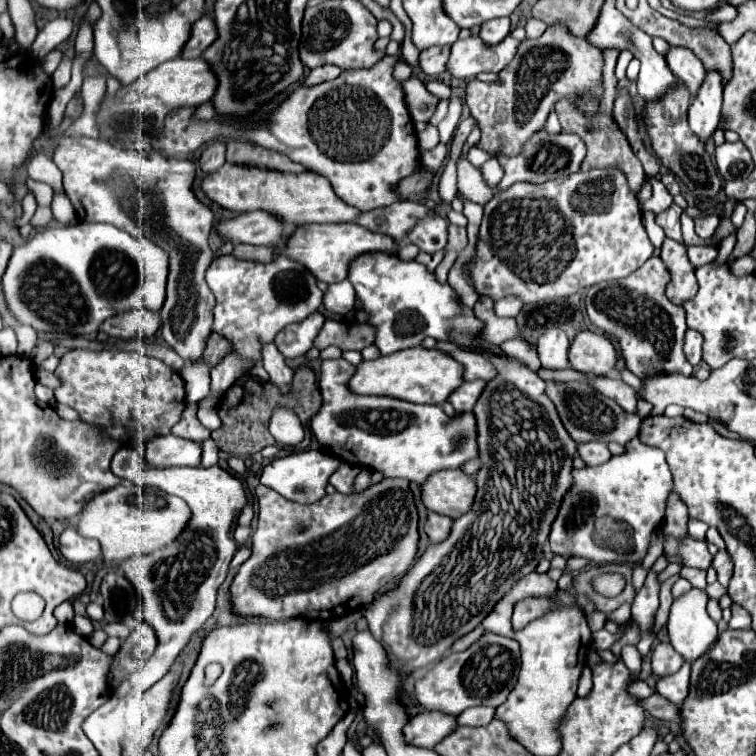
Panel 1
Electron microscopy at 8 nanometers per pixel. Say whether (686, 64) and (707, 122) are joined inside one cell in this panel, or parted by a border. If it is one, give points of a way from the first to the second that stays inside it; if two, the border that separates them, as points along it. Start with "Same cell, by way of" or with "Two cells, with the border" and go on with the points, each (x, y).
Two cells, with the border (691, 100), (695, 99), (697, 97), (697, 94), (700, 92), (701, 86), (704, 84), (705, 78), (707, 77), (708, 71)

